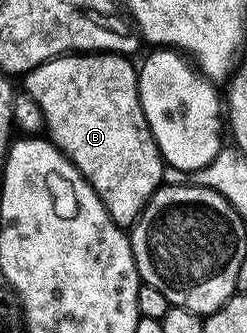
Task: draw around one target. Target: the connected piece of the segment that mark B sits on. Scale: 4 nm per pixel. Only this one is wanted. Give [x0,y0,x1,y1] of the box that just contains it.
[22,53,164,229]

